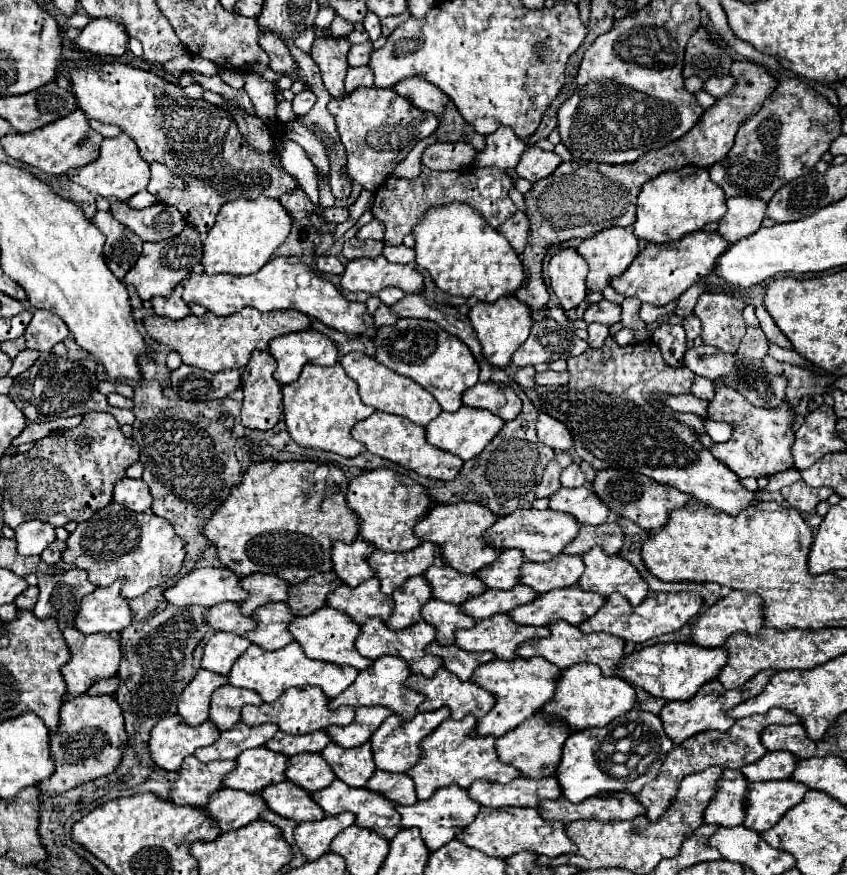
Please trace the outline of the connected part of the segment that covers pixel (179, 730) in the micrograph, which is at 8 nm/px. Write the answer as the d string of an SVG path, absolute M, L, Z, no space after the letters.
M175 713L171 717L163 717L153 729L149 737L149 753L157 767L165 771L179 771L181 761L187 755L193 755L195 749L207 747L215 743L219 737L219 729L205 721L197 727L189 727Z

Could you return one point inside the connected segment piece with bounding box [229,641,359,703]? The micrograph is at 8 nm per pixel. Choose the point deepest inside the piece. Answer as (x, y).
(268, 673)

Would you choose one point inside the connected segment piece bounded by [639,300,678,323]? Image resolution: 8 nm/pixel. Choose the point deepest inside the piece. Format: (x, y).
(648, 313)

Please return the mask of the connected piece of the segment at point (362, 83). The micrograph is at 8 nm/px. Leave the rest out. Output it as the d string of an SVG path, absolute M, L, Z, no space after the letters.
M349 67L347 71L347 79L345 79L345 93L349 95L351 91L355 91L357 87L371 87L373 85L373 73L371 67Z

